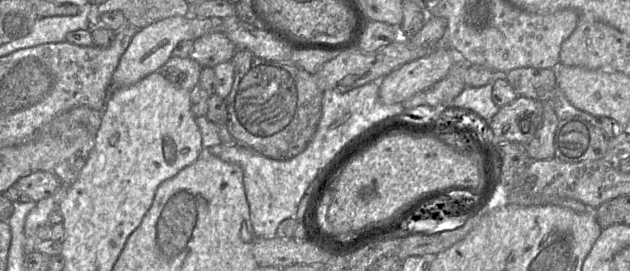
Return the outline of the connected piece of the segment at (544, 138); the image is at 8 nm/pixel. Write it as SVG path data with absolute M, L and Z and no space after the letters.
M550 102L543 103L542 125L534 138L526 144L526 151L531 161L555 157L555 133L560 119Z

